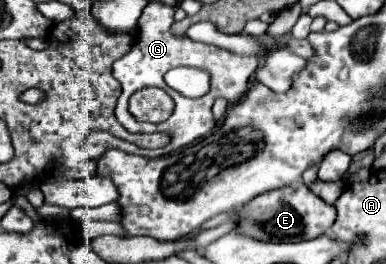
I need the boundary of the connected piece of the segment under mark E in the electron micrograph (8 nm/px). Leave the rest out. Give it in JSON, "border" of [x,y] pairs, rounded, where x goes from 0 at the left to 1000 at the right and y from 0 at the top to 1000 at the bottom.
{"border":[[[736,705],[725,720],[684,727],[642,765],[622,811],[617,871],[684,917],[777,917],[824,902],[829,886],[850,879],[865,833],[865,780],[808,735],[803,712],[788,705],[788,720],[762,720],[751,705]]]}

